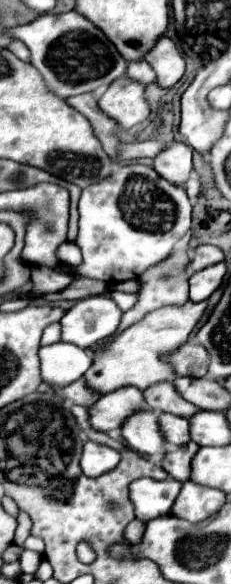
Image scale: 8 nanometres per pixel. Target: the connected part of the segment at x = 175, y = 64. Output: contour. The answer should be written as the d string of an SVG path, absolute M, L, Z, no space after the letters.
M166 36L156 41L156 45L144 55L144 59L150 63L160 87L164 89L174 87L184 75L184 59L181 52L178 46Z

